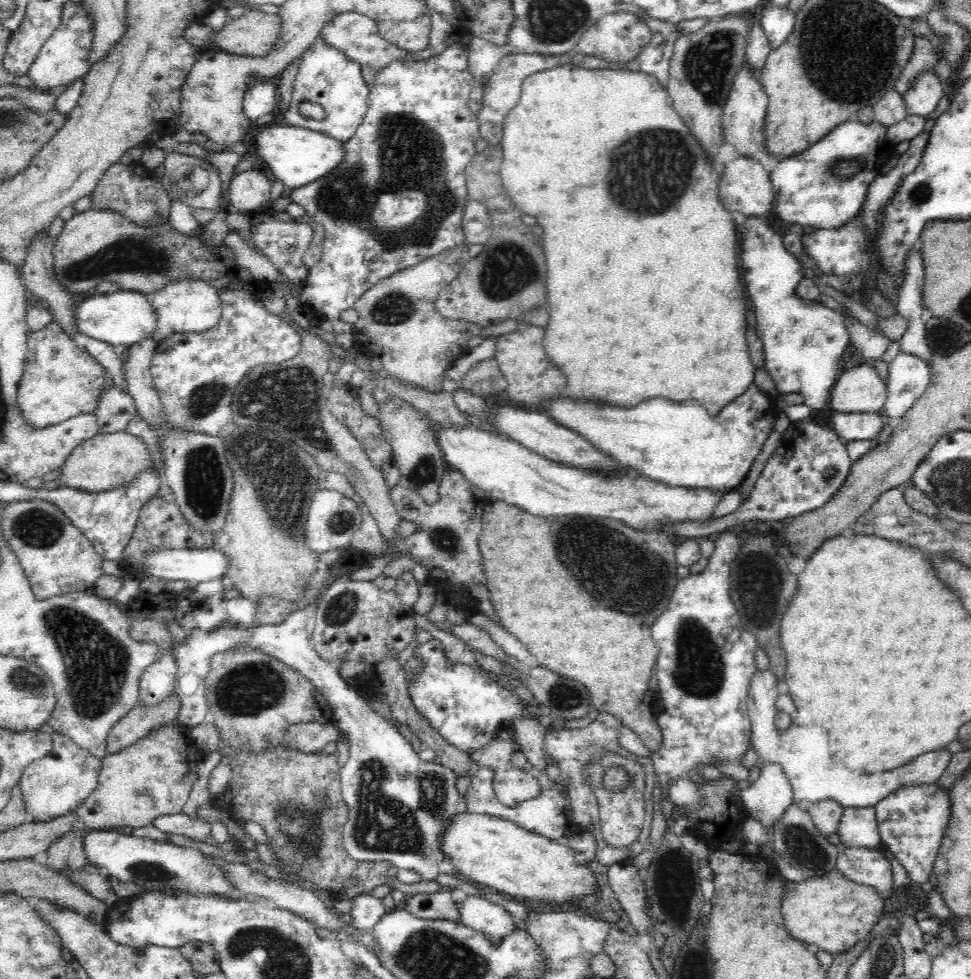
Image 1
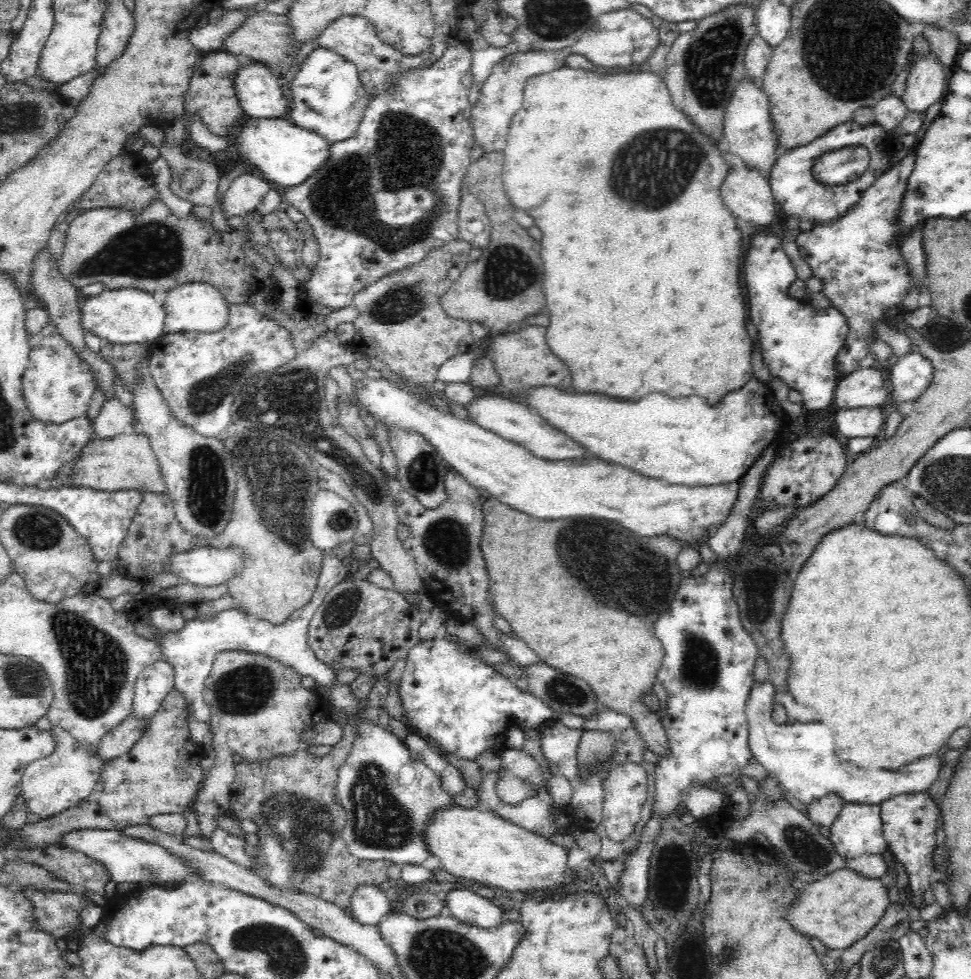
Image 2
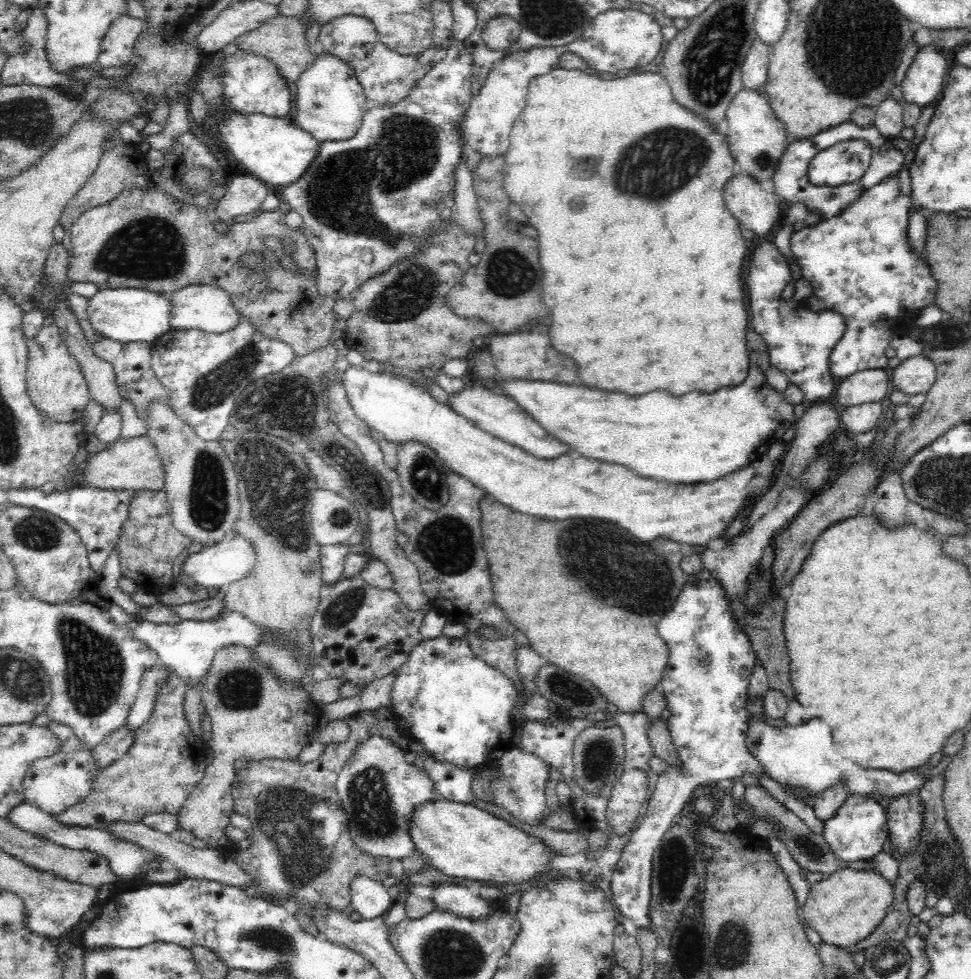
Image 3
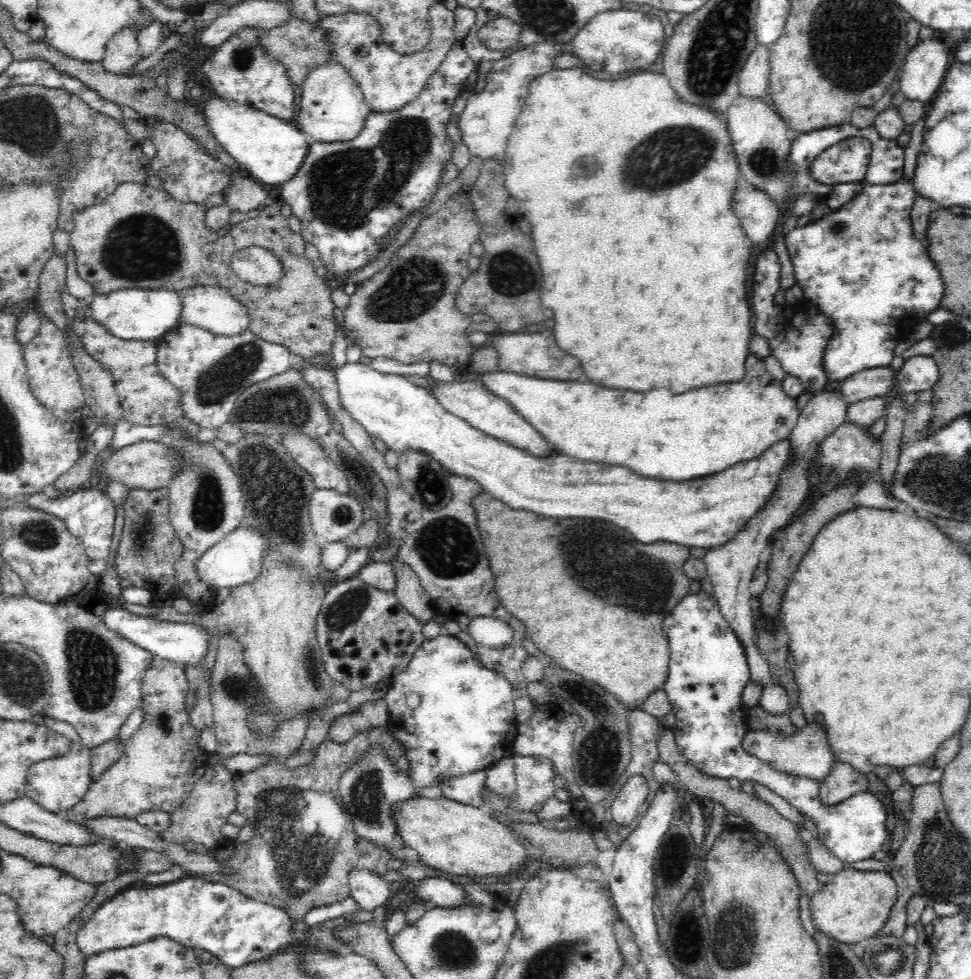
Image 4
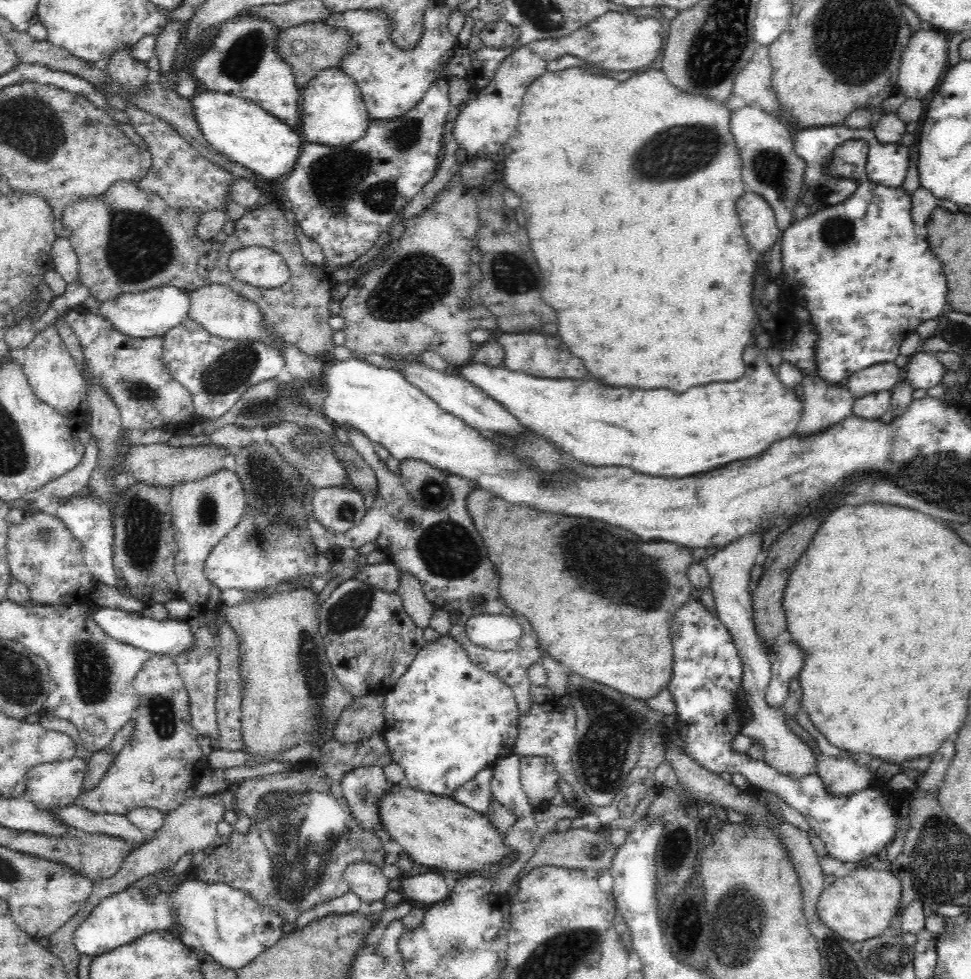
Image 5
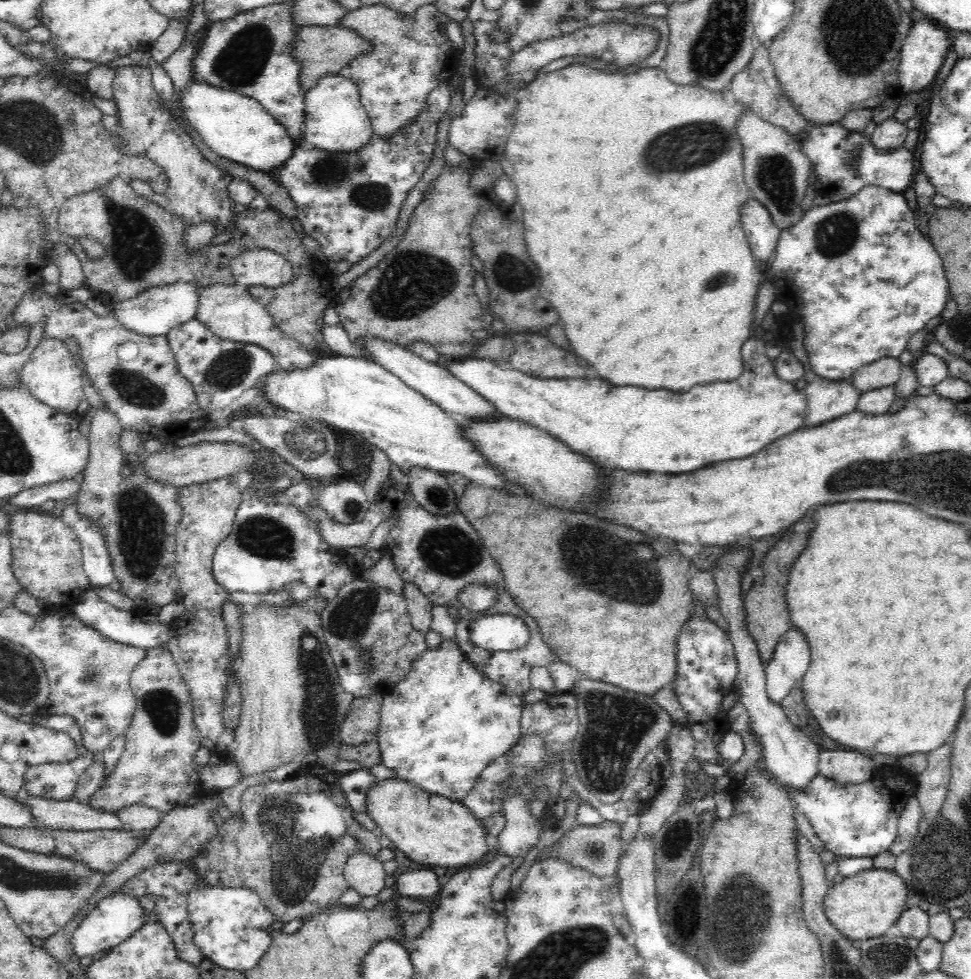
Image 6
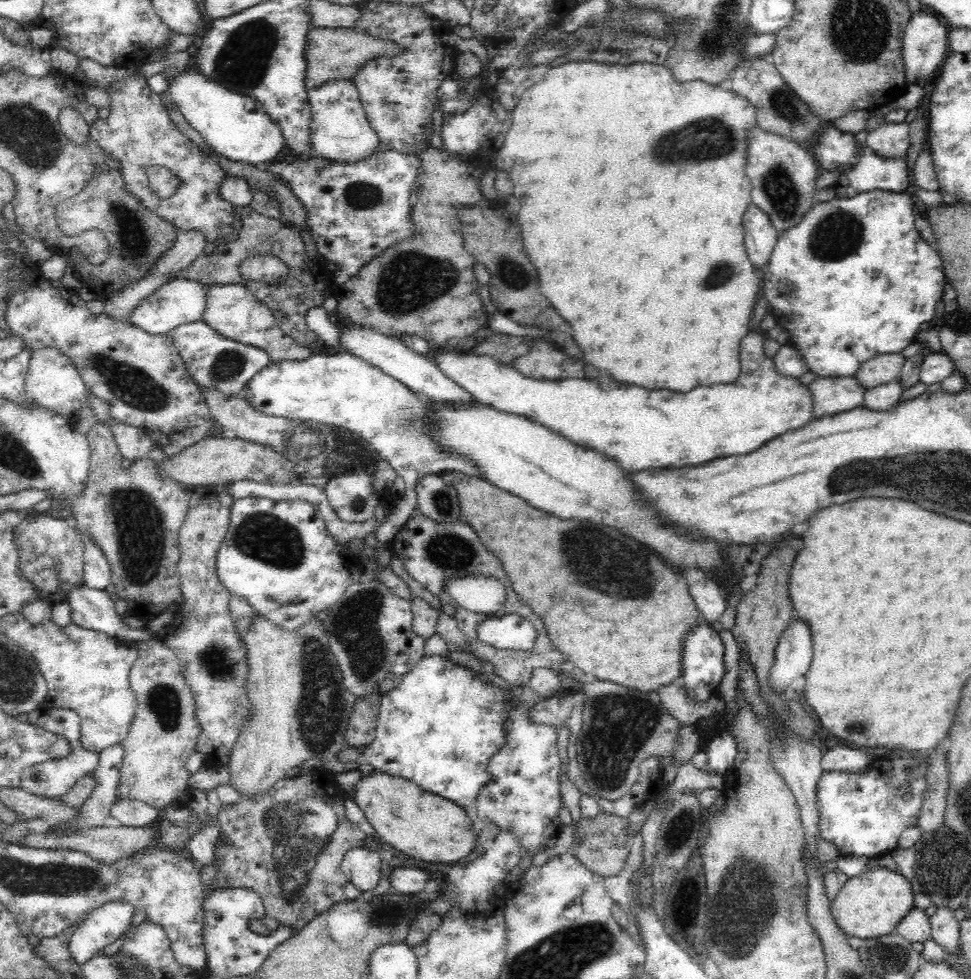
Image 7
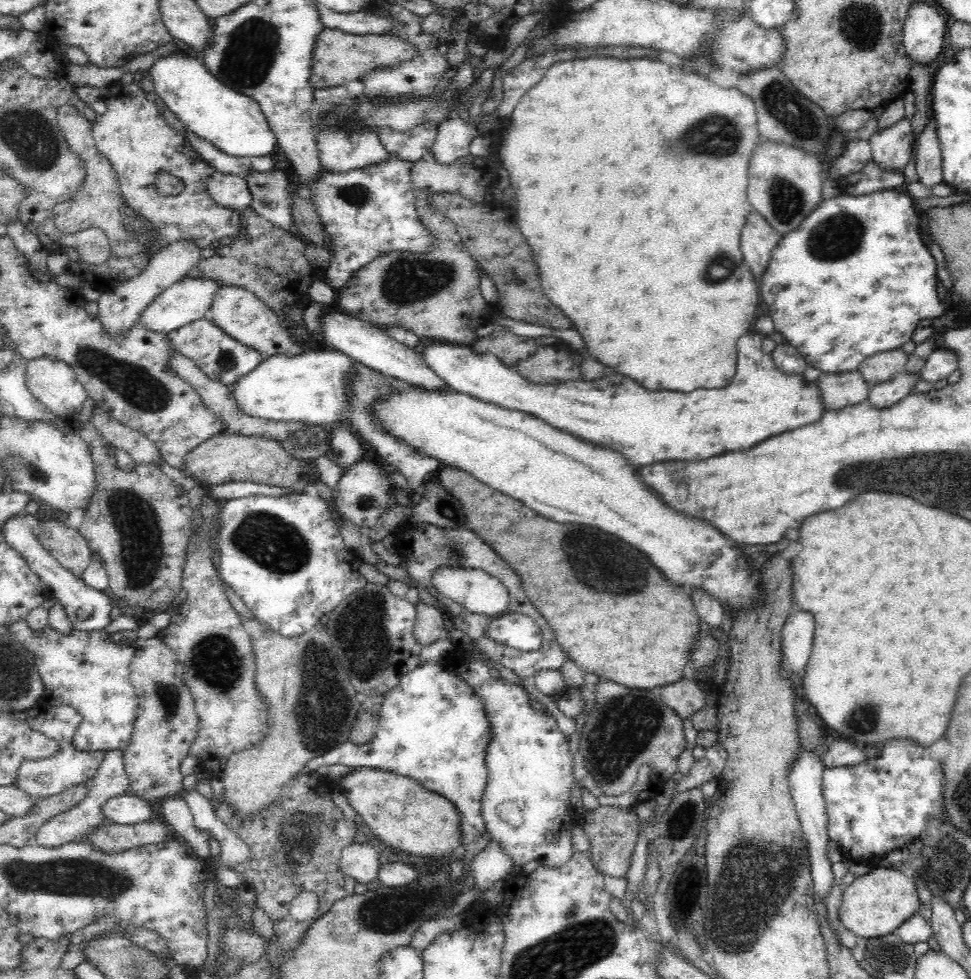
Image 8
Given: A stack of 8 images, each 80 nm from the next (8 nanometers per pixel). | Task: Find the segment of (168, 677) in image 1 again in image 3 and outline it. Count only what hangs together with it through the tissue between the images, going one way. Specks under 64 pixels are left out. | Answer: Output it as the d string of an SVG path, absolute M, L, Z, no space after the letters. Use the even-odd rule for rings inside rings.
M159 663L145 672L140 683L137 699L125 720L124 725L126 727L135 731L148 722L148 718L152 714L152 704L154 704L154 698L156 698L156 690L158 690L158 687L156 687L158 686L158 680L162 680L164 676L166 676L166 669Z

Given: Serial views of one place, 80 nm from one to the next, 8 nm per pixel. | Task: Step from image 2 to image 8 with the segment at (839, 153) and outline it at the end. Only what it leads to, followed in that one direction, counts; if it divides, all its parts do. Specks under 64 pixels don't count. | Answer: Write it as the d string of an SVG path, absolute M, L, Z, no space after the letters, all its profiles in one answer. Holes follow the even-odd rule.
M878 190L862 196L838 195L824 199L793 231L781 237L772 251L770 264L759 280L759 297L768 307L768 316L772 318L776 333L784 338L784 343L793 346L802 354L808 367L814 367L821 372L850 372L859 369L860 364L880 352L894 350L904 342L911 340L912 334L921 323L938 318L947 312L947 308L938 297L936 289L936 262L930 256L928 248L920 240L920 226L916 217L913 200L899 190Z

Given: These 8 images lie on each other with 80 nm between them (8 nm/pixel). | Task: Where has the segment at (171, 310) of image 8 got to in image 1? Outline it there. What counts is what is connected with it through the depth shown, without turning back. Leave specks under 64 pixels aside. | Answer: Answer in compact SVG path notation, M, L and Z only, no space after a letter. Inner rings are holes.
M120 290L114 294L90 296L75 310L75 327L78 328L78 333L107 342L115 348L129 347L147 337L153 339L157 325L155 309L151 307L149 296L135 291Z

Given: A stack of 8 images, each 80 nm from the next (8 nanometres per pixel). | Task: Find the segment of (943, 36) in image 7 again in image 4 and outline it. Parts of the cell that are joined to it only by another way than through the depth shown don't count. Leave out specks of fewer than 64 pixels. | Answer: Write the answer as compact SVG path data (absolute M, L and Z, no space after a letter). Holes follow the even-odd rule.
M940 35L918 38L917 43L906 53L902 70L898 76L900 88L908 100L918 100L926 104L935 98L938 88L948 70L948 52Z

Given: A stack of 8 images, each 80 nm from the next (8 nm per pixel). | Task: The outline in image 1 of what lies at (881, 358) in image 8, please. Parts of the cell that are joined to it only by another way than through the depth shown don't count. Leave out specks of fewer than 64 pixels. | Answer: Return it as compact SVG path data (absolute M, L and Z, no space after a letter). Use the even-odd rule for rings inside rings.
M859 364L840 374L828 405L836 412L880 412L886 402L884 383L876 368Z

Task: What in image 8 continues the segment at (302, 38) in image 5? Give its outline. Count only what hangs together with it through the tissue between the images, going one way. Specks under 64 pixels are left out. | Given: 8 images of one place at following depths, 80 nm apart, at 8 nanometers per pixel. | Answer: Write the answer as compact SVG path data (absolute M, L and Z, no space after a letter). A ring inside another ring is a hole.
M324 27L317 36L311 58L313 69L310 84L312 88L316 86L323 89L332 85L344 85L352 80L362 80L378 68L402 64L406 60L414 59L417 54L418 49L414 44L392 34L355 35Z

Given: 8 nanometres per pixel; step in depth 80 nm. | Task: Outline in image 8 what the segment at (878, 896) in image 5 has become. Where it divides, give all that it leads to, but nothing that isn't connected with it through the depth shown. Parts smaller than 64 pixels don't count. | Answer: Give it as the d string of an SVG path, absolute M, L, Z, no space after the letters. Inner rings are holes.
M875 866L846 886L840 902L842 927L860 937L872 938L894 933L908 918L920 914L922 903L914 879L892 867Z

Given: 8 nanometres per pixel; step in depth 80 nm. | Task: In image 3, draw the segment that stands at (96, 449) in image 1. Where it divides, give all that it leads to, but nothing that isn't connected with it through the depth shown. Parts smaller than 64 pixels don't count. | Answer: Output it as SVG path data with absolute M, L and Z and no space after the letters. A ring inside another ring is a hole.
M147 436L132 438L132 440L118 440L112 443L110 448L98 452L96 456L90 456L84 482L94 488L102 490L126 491L137 490L159 491L164 489L165 472L162 459L158 456L157 448Z

